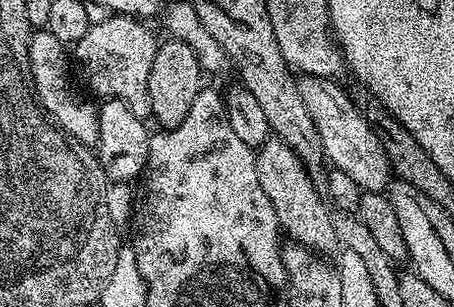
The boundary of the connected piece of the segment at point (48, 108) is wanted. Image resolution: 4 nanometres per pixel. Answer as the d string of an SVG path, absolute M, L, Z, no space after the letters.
M37 30L29 37L29 61L31 62L31 78L35 82L35 90L39 102L44 106L45 112L49 115L50 120L69 137L70 140L84 144L86 146L96 145L101 127L99 126L98 105L92 99L84 100L75 89L69 85L69 64L71 68L71 60L67 55L66 45L59 42L59 38L55 38L55 34L51 34L47 30Z

